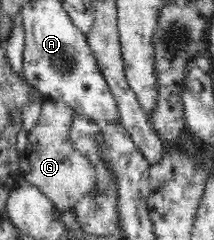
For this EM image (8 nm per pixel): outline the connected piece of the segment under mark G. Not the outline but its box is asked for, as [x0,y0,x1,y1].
[21,98,96,214]

